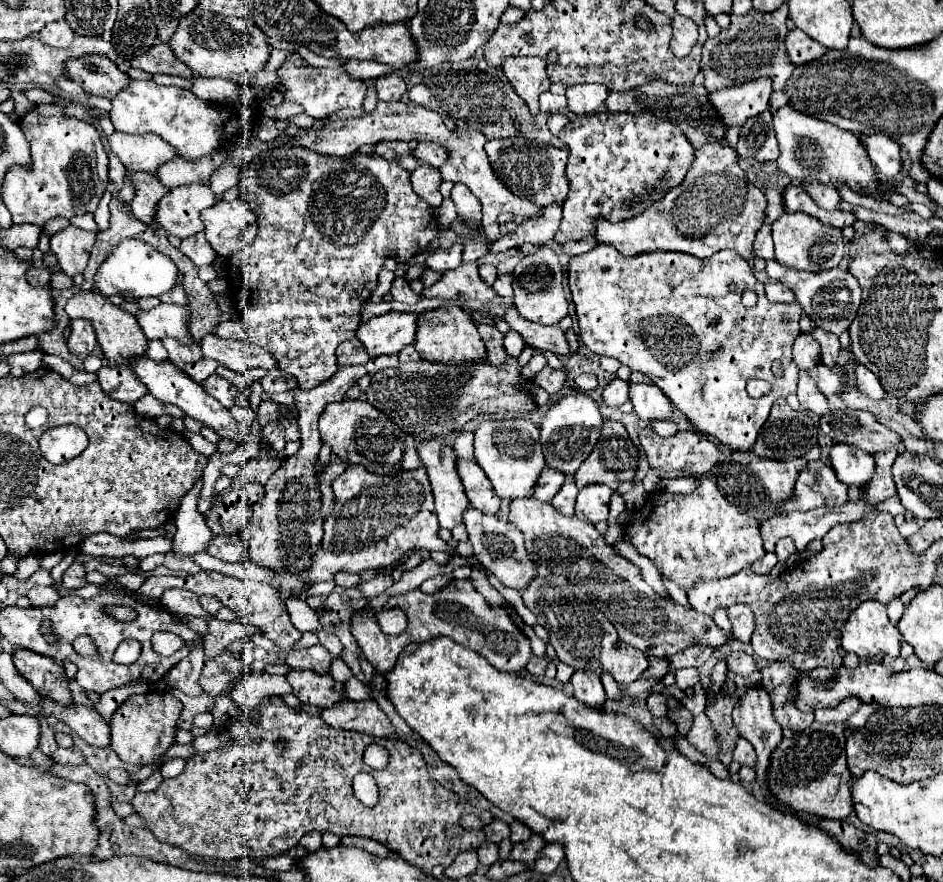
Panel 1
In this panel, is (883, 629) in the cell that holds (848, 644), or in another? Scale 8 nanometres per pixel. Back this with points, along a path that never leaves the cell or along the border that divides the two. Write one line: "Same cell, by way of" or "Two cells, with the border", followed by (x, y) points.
Same cell, by way of (868, 638)

